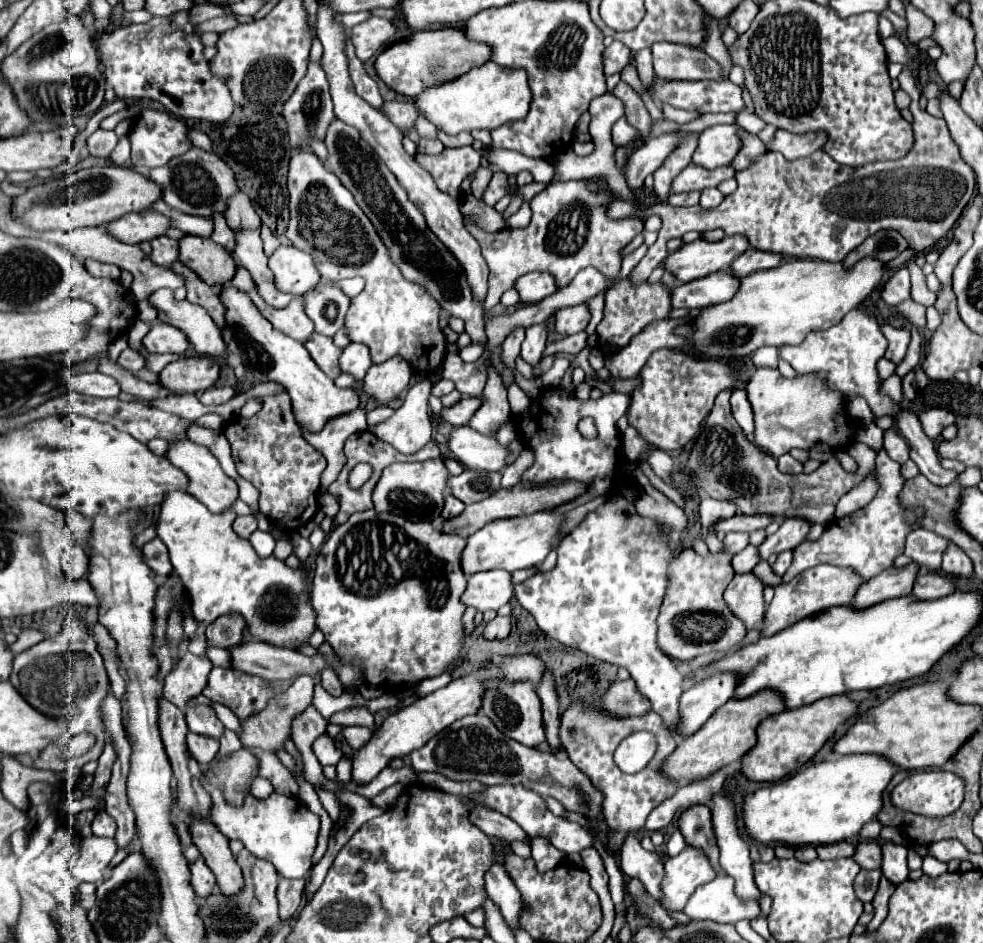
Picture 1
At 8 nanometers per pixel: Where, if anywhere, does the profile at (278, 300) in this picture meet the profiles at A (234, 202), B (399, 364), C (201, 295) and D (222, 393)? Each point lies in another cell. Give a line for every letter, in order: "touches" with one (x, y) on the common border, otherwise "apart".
A: touches (246, 227)
B: apart
C: apart
D: apart

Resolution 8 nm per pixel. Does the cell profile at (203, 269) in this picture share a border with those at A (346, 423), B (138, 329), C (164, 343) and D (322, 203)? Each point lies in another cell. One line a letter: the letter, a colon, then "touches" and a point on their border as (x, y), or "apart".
A: apart
B: apart
C: apart
D: apart

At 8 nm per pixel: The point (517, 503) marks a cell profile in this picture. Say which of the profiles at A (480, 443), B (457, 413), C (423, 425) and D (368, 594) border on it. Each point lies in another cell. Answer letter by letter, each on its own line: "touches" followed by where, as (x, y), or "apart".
A: apart
B: apart
C: apart
D: touches (453, 533)

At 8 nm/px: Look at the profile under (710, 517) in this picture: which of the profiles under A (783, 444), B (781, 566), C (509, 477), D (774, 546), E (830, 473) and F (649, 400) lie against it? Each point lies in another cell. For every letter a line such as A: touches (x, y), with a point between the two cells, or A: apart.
A: apart
B: apart
C: apart
D: apart
E: touches (722, 500)
F: apart

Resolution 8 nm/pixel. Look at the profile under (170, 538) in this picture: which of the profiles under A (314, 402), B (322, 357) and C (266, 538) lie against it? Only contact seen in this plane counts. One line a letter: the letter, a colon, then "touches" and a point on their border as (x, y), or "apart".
A: apart
B: apart
C: touches (256, 551)

